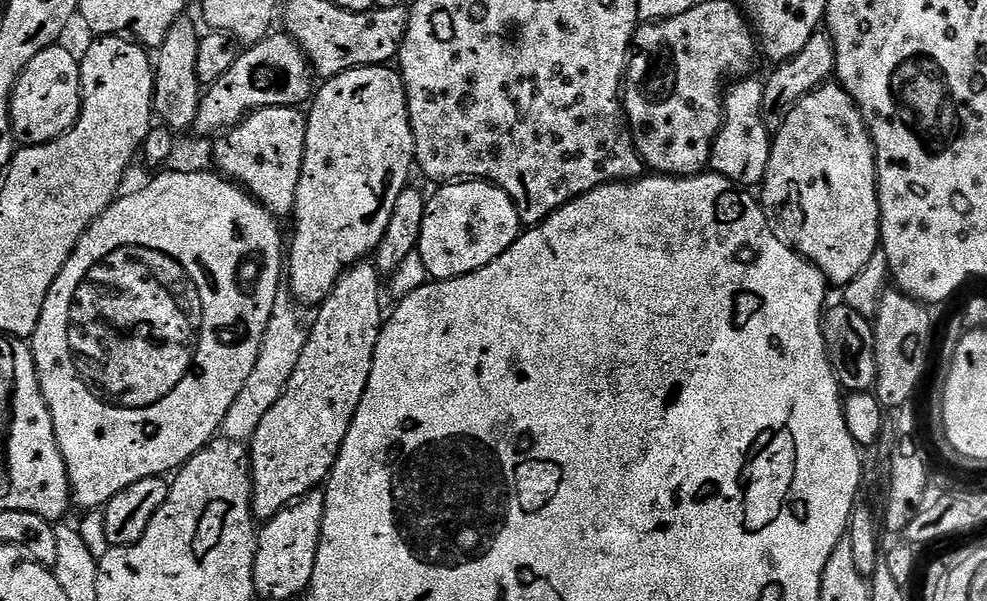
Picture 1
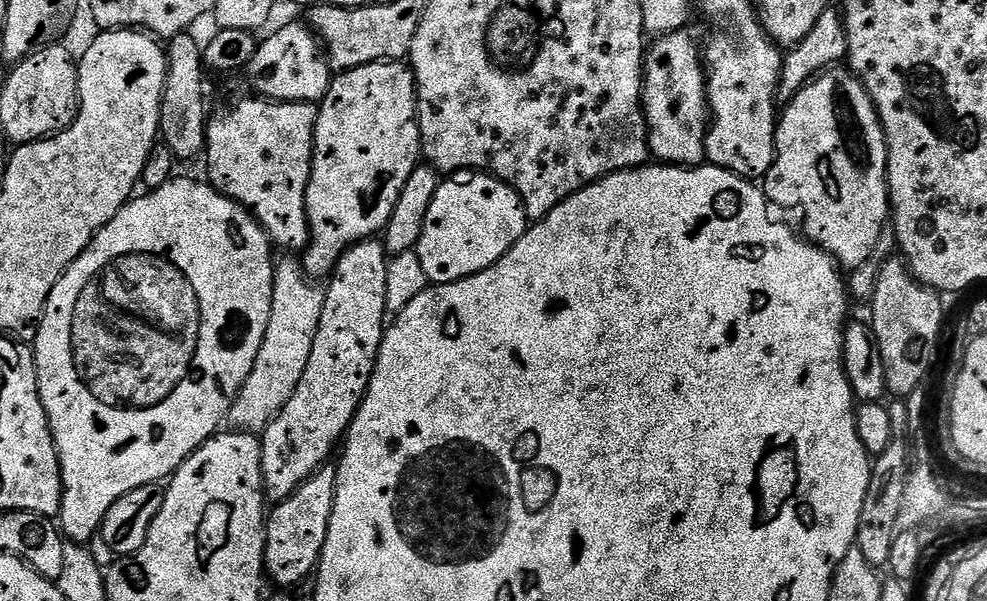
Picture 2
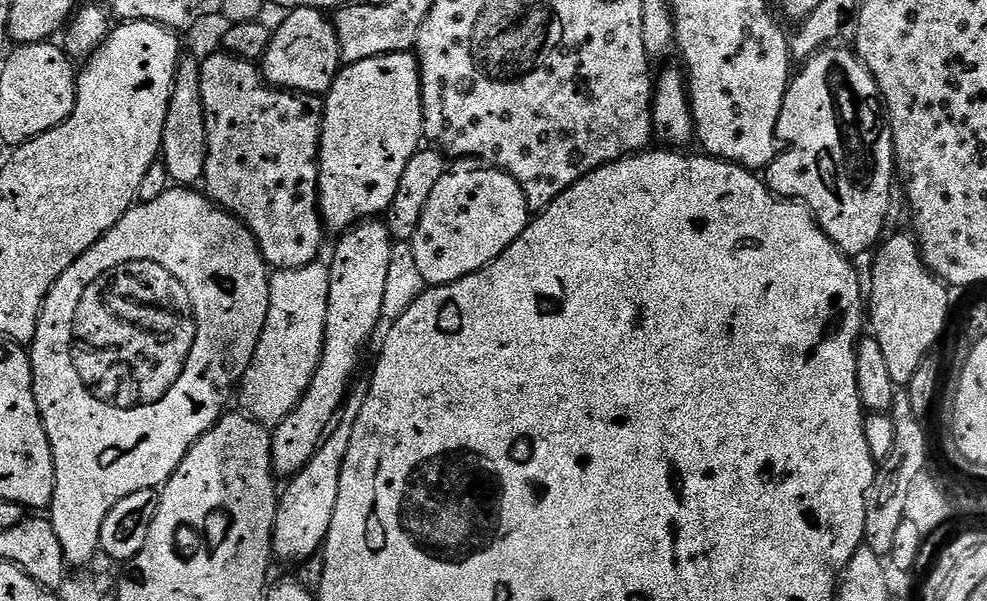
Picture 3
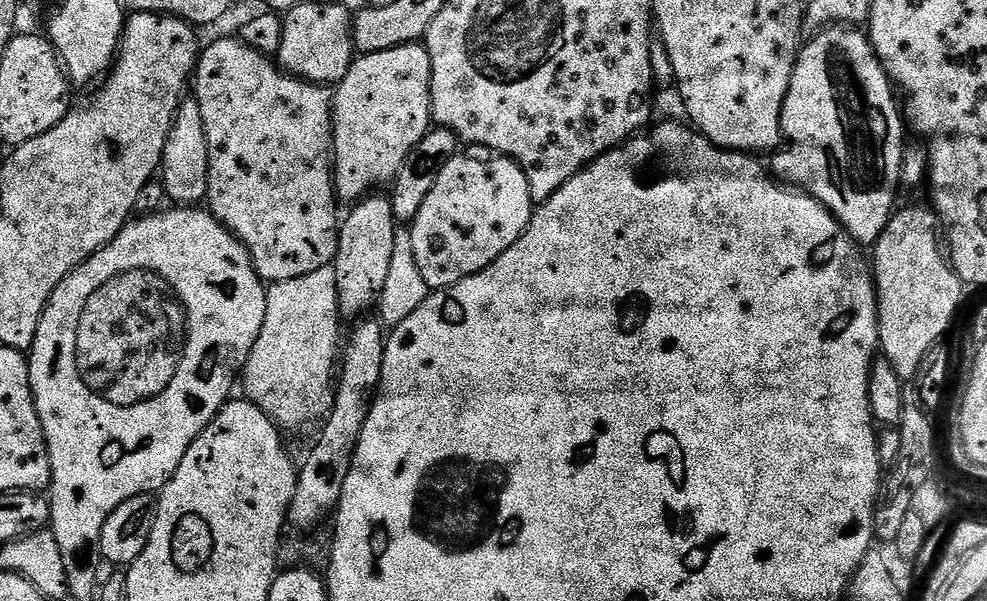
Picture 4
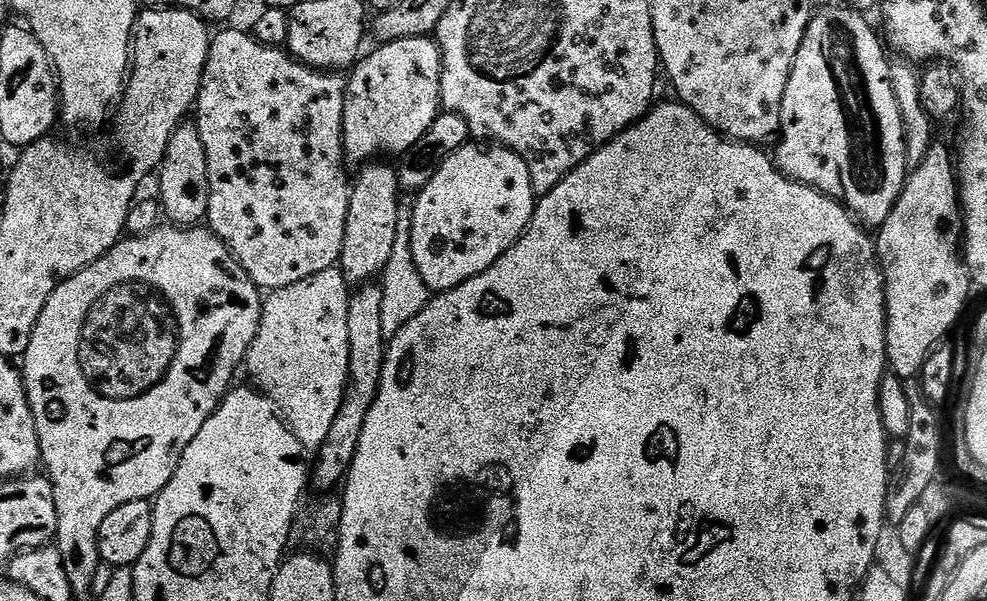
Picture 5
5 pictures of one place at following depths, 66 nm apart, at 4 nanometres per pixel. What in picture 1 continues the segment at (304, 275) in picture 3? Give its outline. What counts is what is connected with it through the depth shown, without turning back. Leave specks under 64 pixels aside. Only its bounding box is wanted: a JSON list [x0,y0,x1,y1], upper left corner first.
[219,290,308,444]

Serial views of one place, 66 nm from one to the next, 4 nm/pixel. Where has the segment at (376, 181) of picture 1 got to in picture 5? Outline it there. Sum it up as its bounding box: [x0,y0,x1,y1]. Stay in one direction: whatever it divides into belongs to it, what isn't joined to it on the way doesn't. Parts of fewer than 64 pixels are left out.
[344,36,442,162]

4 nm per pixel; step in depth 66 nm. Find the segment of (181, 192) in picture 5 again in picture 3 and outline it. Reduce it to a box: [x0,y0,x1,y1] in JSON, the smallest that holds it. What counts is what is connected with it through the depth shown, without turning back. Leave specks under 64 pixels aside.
[160,54,206,186]

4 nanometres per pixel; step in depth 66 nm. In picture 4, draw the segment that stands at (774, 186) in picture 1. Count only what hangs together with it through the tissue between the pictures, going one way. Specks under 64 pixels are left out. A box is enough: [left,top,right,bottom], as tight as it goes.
[770,26,906,246]

